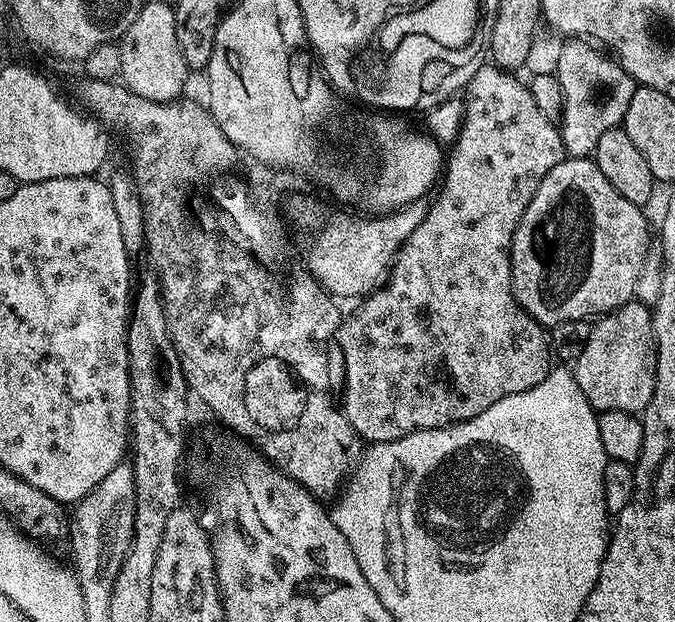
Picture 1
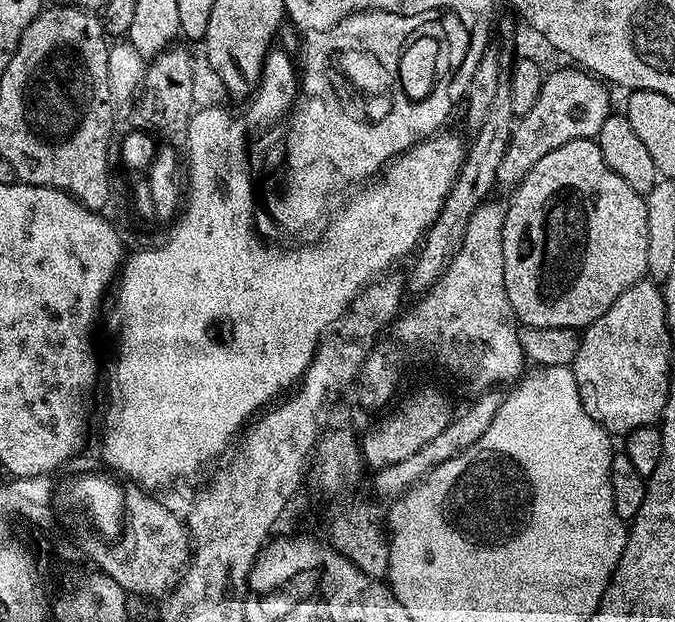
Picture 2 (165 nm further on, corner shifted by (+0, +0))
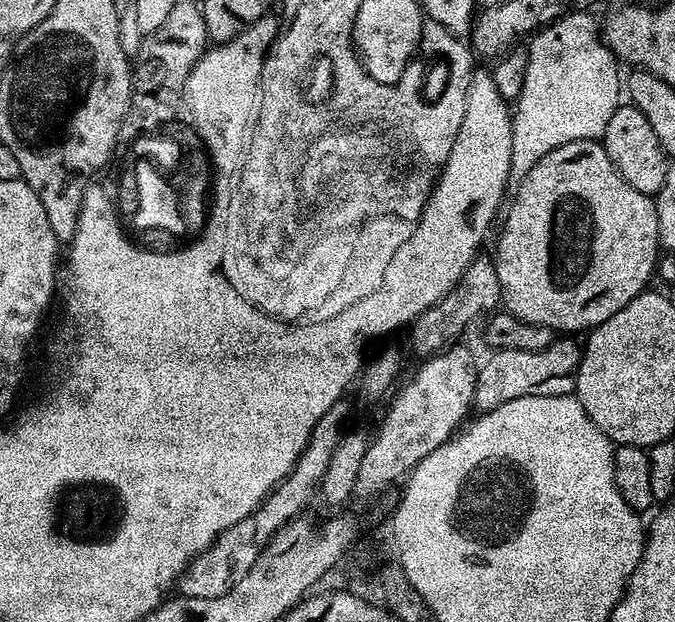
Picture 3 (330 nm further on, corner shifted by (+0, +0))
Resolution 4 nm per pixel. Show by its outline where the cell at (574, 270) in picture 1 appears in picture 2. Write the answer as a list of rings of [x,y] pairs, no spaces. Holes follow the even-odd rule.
[[[595,139],[571,140],[558,150],[550,150],[546,158],[539,160],[535,166],[524,175],[523,180],[516,185],[511,193],[512,201],[507,201],[504,214],[504,233],[502,234],[502,250],[504,251],[504,285],[506,294],[510,298],[510,306],[517,321],[524,326],[558,326],[559,328],[575,328],[583,330],[593,324],[630,286],[645,279],[646,266],[646,202],[641,193],[635,192],[610,166],[606,166],[606,158],[602,158],[602,150],[596,145]]]

